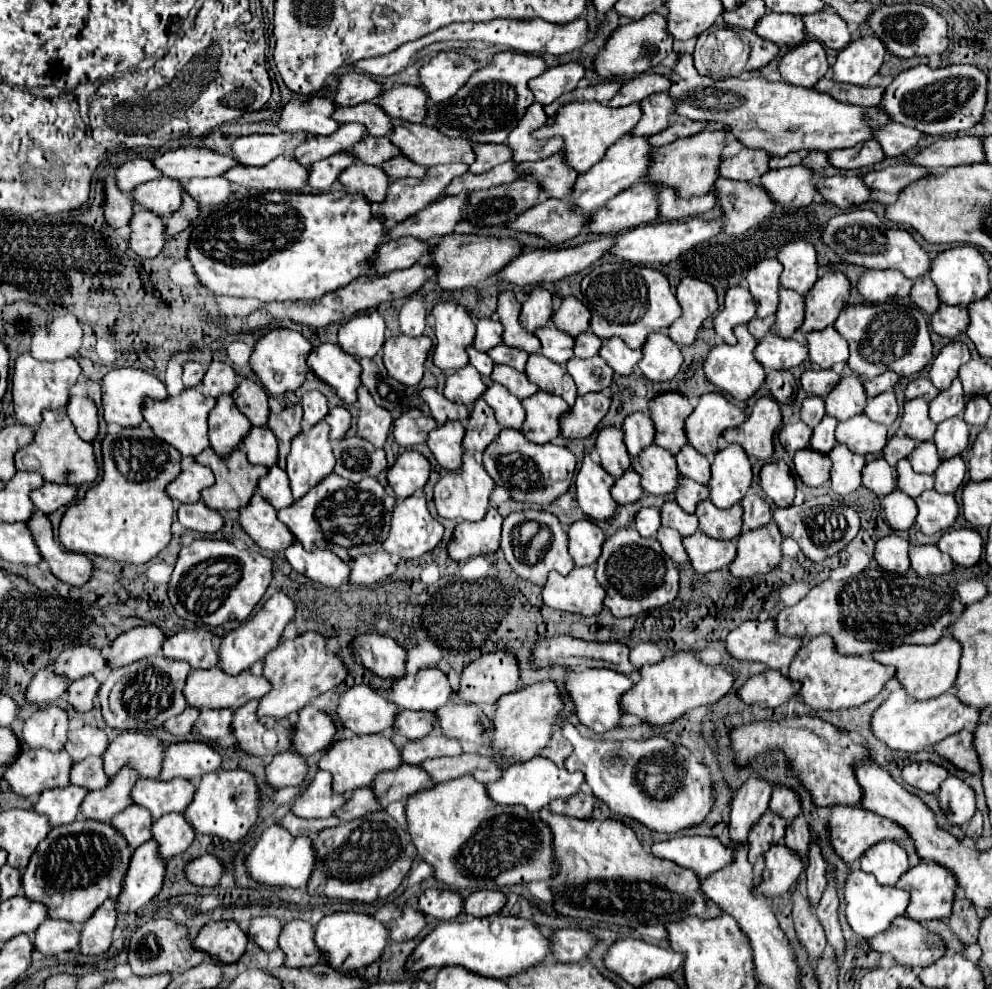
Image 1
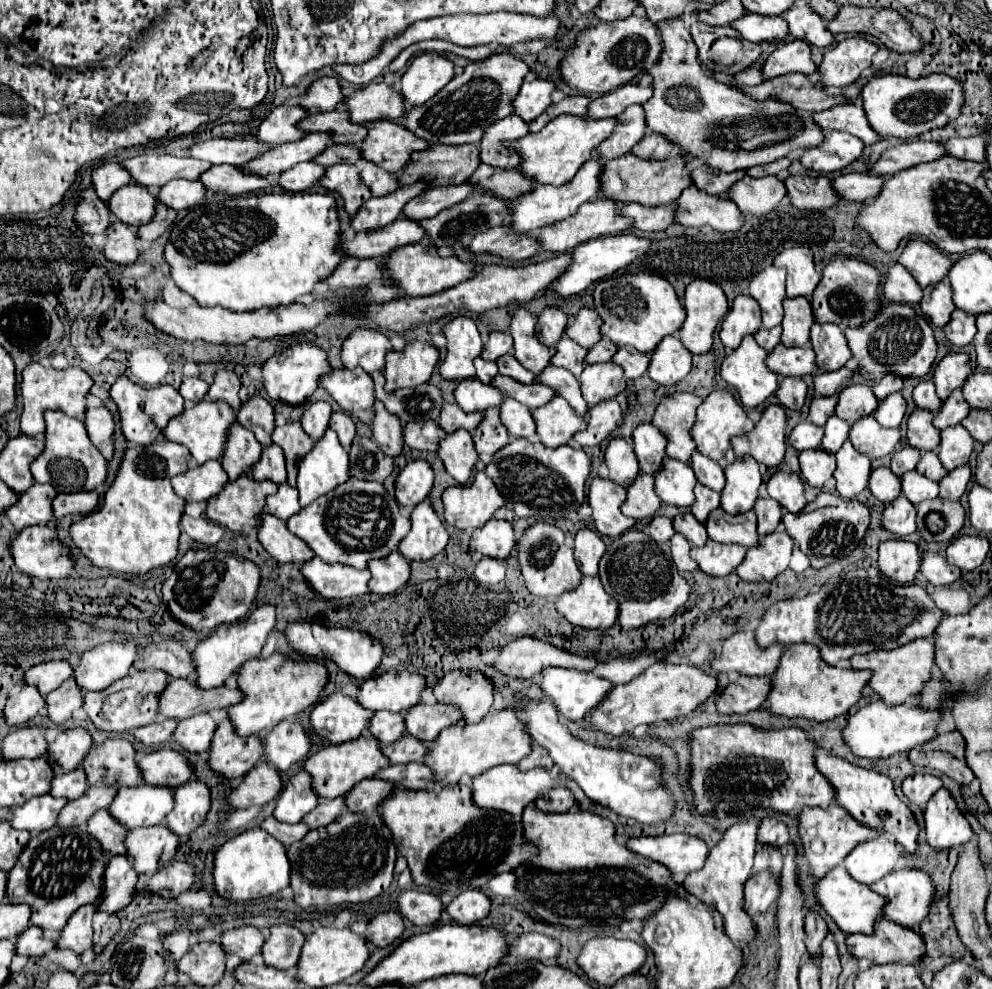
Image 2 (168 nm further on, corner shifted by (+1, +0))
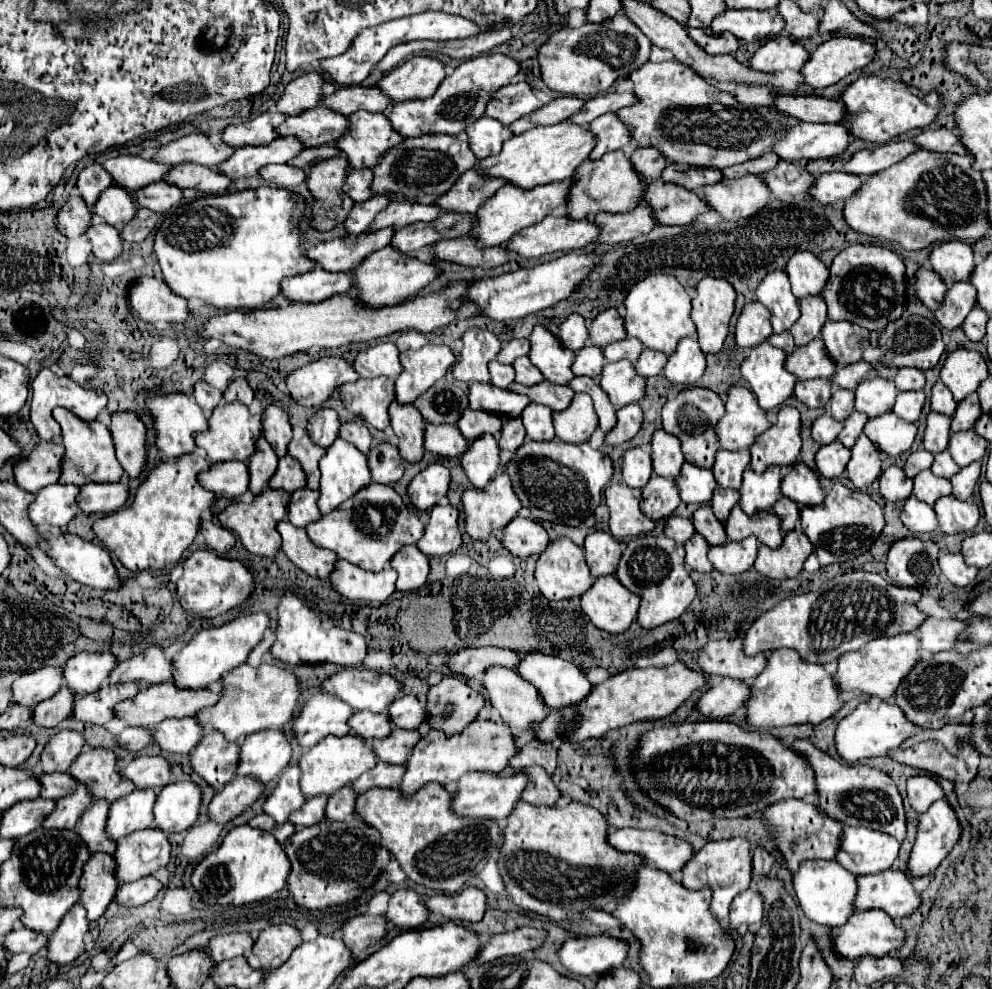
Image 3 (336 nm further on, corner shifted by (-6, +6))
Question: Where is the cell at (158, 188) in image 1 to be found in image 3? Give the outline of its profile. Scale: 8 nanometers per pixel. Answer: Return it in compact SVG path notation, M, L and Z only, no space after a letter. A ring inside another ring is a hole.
M108 187L106 191L100 193L98 201L92 205L92 213L100 217L104 223L116 227L122 231L122 227L134 217L136 205L134 197L130 197L128 189L118 189L118 187Z

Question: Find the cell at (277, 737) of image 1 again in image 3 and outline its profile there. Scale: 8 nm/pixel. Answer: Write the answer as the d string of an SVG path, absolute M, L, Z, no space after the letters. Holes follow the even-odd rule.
M206 729L202 741L190 751L190 765L214 791L220 791L236 775L238 745L222 741L218 733Z

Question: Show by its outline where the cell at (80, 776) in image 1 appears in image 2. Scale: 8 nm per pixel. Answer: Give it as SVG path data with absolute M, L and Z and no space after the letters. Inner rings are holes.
M73 769L71 773L57 775L55 785L51 789L51 795L55 797L67 797L67 799L77 799L87 791L87 775L83 769Z

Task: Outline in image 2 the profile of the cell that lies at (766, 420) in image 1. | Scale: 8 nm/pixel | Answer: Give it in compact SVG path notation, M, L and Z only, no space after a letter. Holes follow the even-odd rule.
M781 405L765 407L759 423L753 431L731 439L731 447L737 457L751 455L757 463L777 467L785 455L785 431L787 419Z

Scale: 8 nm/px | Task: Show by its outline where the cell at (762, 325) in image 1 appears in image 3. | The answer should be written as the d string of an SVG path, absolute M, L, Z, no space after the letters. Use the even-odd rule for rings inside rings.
M786 331L786 333L774 333L770 339L768 339L774 347L780 347L780 349L784 349L786 353L792 353L794 349L796 349L796 345L794 345L794 339L792 339L792 335L790 335L790 331Z

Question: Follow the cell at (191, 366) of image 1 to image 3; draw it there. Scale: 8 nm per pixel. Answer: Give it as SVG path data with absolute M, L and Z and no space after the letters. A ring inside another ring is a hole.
M198 381L194 387L194 399L196 403L202 407L202 411L206 415L210 415L214 411L214 407L222 401L222 391L214 389L212 385L208 385L206 381Z

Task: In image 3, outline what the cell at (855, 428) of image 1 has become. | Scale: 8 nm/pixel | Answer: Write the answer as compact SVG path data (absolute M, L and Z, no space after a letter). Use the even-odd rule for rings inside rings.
M888 411L880 417L868 419L864 433L880 451L896 457L912 447L918 433L918 425L908 423L898 415L894 415L892 411Z

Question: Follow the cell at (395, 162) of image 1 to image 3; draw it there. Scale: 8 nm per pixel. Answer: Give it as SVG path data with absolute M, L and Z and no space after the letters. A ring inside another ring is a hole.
M348 169L342 191L354 203L362 203L362 201L372 197L372 193L370 193L370 177L372 177L370 169Z

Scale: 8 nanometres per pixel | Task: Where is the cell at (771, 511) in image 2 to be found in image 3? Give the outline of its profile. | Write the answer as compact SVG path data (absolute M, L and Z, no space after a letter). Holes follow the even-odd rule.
M782 497L778 501L778 505L774 505L774 513L778 513L778 517L782 517L782 529L786 533L796 529L796 525L800 523L800 507L798 507L798 503L790 501L788 497Z

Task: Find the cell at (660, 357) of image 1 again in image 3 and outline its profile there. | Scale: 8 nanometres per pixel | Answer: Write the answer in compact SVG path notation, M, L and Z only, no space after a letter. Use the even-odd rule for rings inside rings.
M684 337L678 343L676 353L668 357L668 363L664 367L664 375L672 383L696 383L706 369L706 357L694 341L694 337Z

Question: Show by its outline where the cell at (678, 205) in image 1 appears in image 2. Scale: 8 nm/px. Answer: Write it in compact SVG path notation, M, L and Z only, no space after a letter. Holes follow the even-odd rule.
M623 203L623 215L631 217L635 223L633 227L641 231L665 231L671 223L675 223L677 205L657 205L647 207L641 203Z

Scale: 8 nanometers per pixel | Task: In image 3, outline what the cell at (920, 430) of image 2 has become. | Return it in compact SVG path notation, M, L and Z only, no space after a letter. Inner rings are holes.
M930 413L926 417L926 433L924 433L924 449L930 453L942 453L950 441L950 417L940 413Z

